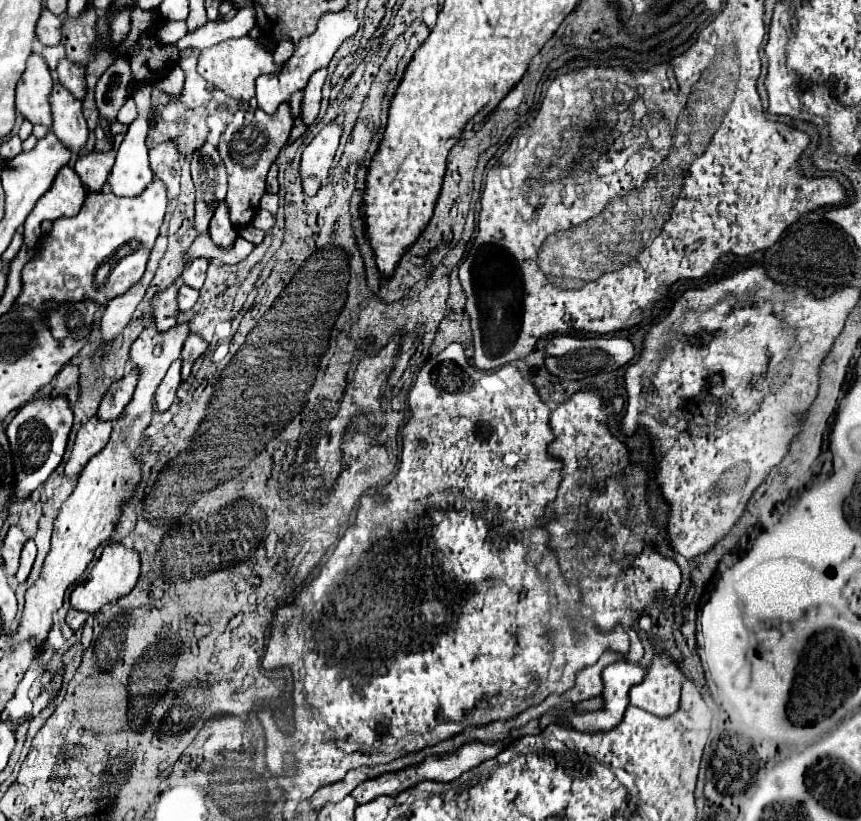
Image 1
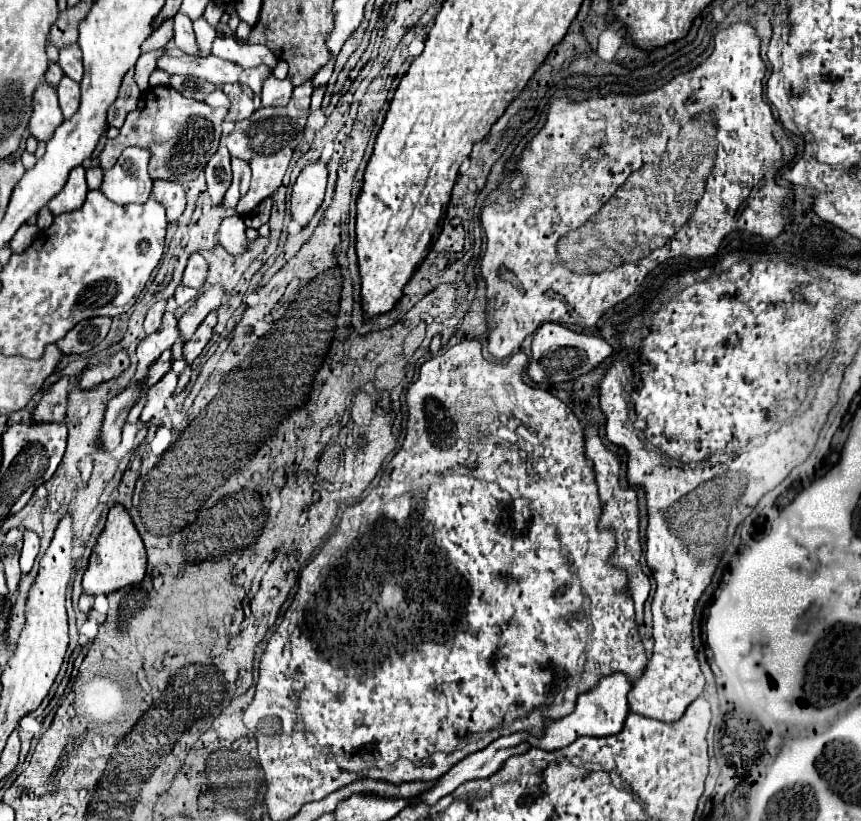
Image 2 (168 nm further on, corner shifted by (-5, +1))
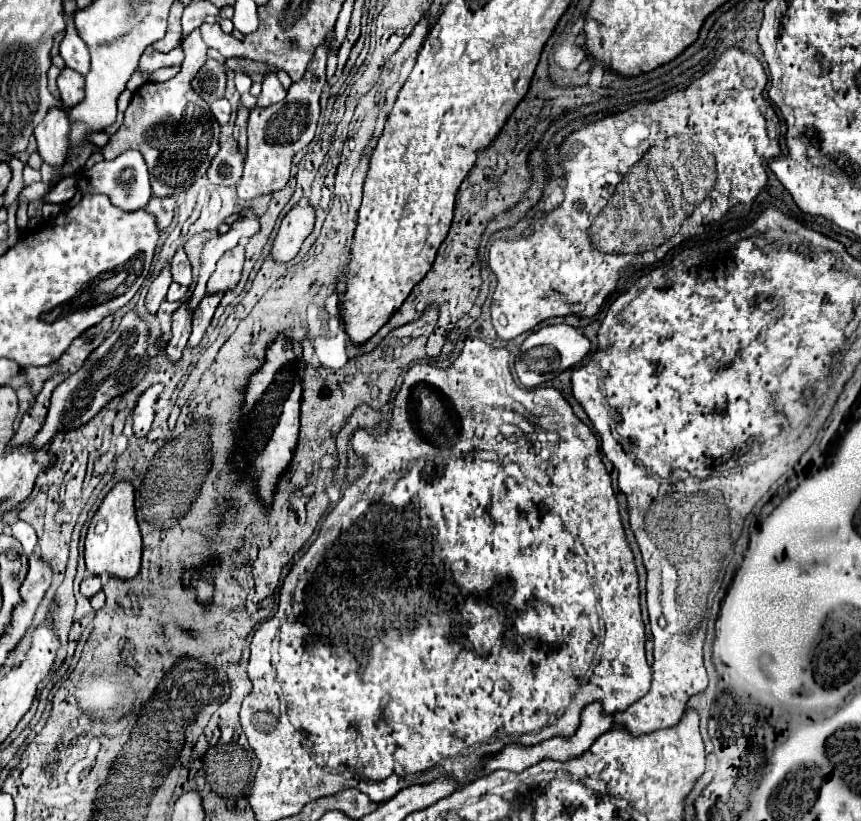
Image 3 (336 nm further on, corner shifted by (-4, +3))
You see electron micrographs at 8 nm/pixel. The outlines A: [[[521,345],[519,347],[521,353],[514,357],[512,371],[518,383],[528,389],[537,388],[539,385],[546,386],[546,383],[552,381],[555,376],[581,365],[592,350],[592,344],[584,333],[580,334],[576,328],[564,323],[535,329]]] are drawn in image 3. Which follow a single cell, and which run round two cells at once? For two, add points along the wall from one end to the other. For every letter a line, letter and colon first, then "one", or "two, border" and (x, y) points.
A: one

